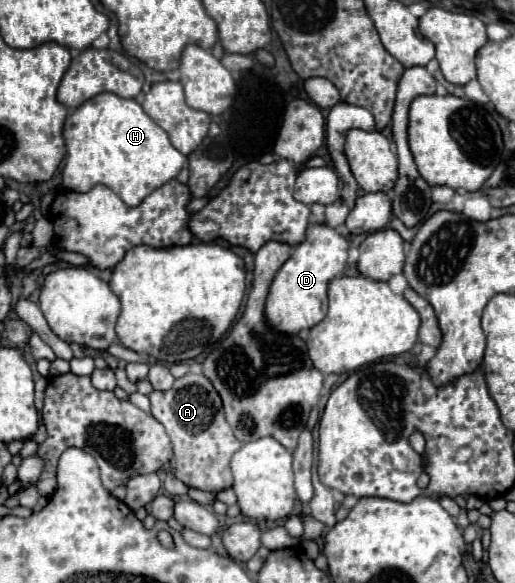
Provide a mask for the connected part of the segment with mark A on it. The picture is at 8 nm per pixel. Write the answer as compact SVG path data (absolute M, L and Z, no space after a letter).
M187 373L175 379L169 391L151 391L151 415L167 429L173 443L175 477L187 487L203 491L223 491L233 485L229 461L241 447L241 441L233 435L231 425L225 421L219 393L203 373Z

